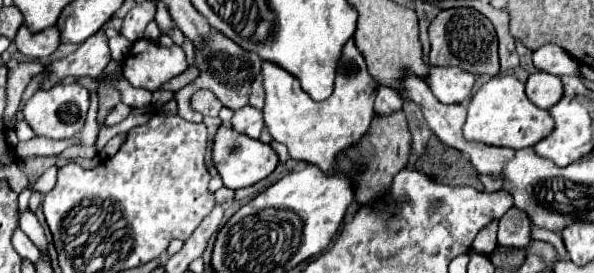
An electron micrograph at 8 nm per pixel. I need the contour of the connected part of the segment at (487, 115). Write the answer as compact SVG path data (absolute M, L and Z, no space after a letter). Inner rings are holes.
M515 76L491 78L475 92L473 100L467 104L467 122L463 126L463 134L467 140L473 140L473 142L519 150L519 148L535 146L551 132L553 132L551 114L547 110L537 108L525 96L525 86Z

